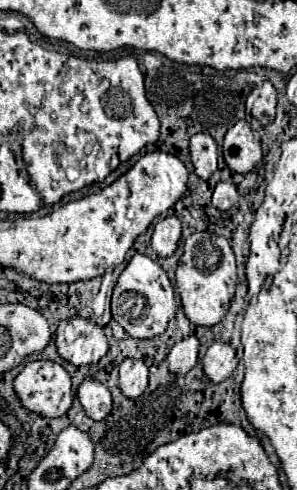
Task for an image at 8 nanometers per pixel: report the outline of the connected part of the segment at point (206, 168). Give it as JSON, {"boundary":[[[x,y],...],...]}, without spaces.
{"boundary":[[[196,133],[190,137],[190,161],[200,179],[210,179],[218,169],[218,145],[208,133]]]}

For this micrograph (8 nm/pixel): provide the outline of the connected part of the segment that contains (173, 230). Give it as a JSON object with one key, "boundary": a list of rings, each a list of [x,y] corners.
{"boundary":[[[166,217],[154,225],[154,233],[150,239],[150,245],[158,257],[170,257],[180,241],[182,225],[178,217]]]}

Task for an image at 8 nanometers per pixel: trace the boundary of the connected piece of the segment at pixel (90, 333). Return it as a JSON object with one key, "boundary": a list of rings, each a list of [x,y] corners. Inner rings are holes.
{"boundary":[[[72,317],[60,321],[56,329],[56,351],[68,363],[80,367],[98,363],[108,351],[108,341],[100,325],[90,319]]]}

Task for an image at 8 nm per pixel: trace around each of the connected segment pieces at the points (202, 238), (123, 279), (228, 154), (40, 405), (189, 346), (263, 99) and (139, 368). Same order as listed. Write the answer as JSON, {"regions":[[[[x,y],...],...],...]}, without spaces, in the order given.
{"regions":[[[[192,233],[184,241],[184,253],[176,269],[176,287],[182,299],[182,309],[194,325],[212,327],[228,313],[236,289],[236,259],[230,243],[214,233]]],[[[134,255],[120,273],[112,293],[112,319],[134,339],[152,339],[166,331],[168,319],[174,315],[174,289],[166,271],[146,255]]],[[[238,121],[228,129],[222,143],[224,161],[234,173],[248,173],[262,159],[260,137],[250,129],[248,121]]],[[[32,361],[28,363],[20,373],[18,377],[14,379],[14,393],[18,395],[20,403],[36,413],[36,415],[42,415],[42,417],[62,417],[68,413],[70,405],[72,405],[72,381],[70,381],[70,375],[66,373],[66,369],[58,363],[52,363],[52,361]]],[[[194,335],[178,341],[172,349],[170,349],[170,357],[168,363],[170,363],[170,371],[174,375],[186,375],[196,363],[198,363],[198,339]]],[[[264,81],[264,85],[254,87],[246,99],[246,109],[252,117],[256,117],[264,127],[274,121],[276,115],[276,89],[270,81]]],[[[140,359],[120,363],[120,391],[128,399],[138,399],[148,387],[148,367]]]]}

